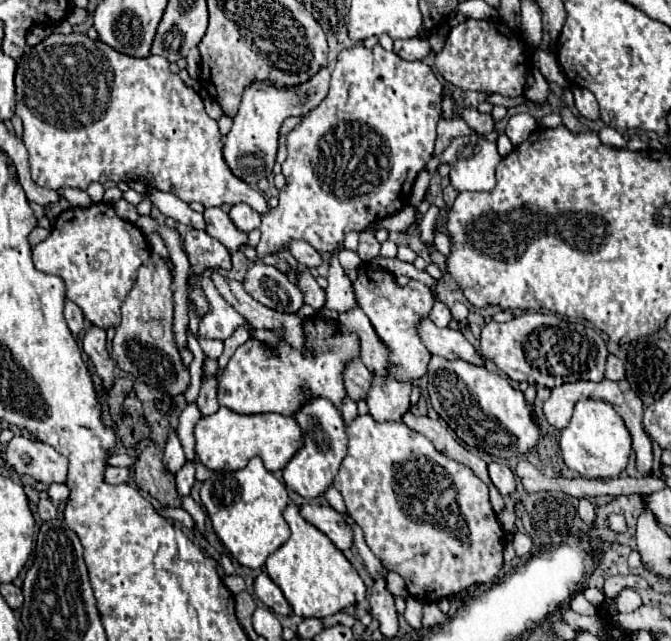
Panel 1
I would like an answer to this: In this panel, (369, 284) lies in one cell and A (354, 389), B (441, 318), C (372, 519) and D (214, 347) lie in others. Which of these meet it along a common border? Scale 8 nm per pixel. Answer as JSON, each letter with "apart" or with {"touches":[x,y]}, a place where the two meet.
{"A":{"touches":[369,386]},"B":{"touches":[431,308]},"C":{"touches":[382,420]},"D":"apart"}

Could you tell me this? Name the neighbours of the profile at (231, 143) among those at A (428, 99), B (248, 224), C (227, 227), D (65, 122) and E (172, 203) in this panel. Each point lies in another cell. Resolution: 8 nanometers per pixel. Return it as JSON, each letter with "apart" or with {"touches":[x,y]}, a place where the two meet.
{"A":{"touches":[324,97]},"B":"apart","C":"apart","D":{"touches":[230,168]},"E":"apart"}

